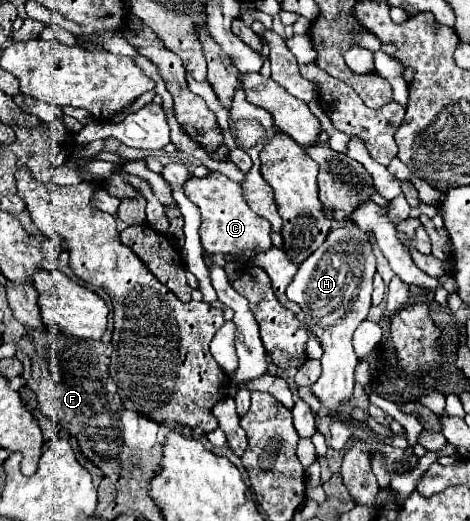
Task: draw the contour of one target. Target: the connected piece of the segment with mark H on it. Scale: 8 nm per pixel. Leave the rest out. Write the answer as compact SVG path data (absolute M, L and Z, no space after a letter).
M338 227L332 229L326 237L326 241L322 243L322 247L318 247L298 269L298 273L294 275L292 283L286 289L286 295L290 301L296 301L302 311L304 311L304 325L318 337L324 355L322 355L322 375L320 379L312 385L314 395L320 399L320 403L330 409L332 417L336 419L330 427L330 445L334 449L346 449L350 439L352 439L352 431L350 425L346 421L340 419L340 415L346 411L346 403L352 395L354 389L354 369L358 365L358 355L354 351L352 345L352 337L354 331L358 329L358 325L366 319L368 309L370 309L370 295L372 295L372 277L376 273L376 257L372 253L372 241L370 237L360 231L358 227Z

